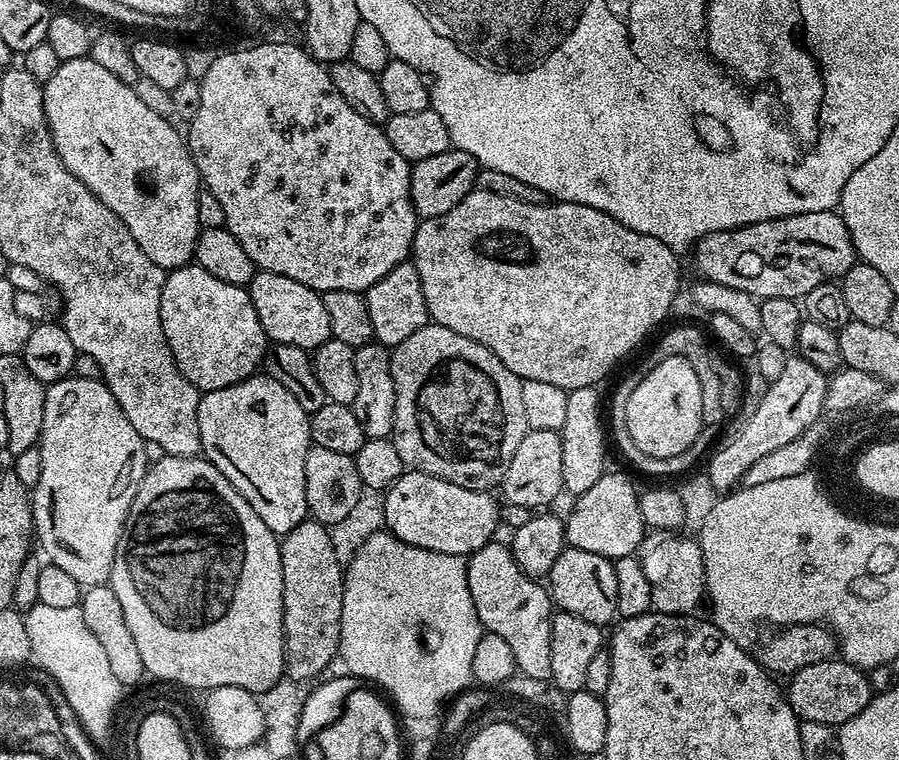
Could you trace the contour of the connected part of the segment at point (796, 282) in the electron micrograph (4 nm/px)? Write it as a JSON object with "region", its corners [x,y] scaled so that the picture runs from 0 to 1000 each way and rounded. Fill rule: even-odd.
{"region":[[[933,278],[907,279],[875,284],[869,289],[843,292],[834,297],[818,300],[811,305],[795,305],[782,311],[772,324],[774,353],[782,367],[799,371],[803,376],[816,376],[816,382],[830,382],[830,387],[845,395],[852,392],[893,392],[905,376],[933,370],[941,355],[954,346],[952,325],[945,313],[945,303]]]}

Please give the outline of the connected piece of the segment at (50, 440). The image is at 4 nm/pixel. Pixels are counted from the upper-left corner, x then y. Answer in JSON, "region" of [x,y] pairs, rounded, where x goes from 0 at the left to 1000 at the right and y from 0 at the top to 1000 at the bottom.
{"region":[[[81,492],[75,495],[72,500],[66,500],[50,509],[47,566],[44,567],[44,582],[42,586],[47,597],[47,625],[42,628],[40,641],[34,643],[36,680],[38,682],[38,692],[40,693],[38,705],[42,712],[42,721],[46,721],[43,725],[51,733],[52,741],[65,745],[68,750],[73,750],[73,755],[78,755],[82,761],[82,766],[87,766],[91,771],[115,768],[123,759],[125,746],[127,745],[127,729],[131,724],[131,713],[138,701],[140,682],[145,676],[145,666],[154,650],[154,639],[158,634],[160,622],[167,614],[162,603],[160,582],[154,571],[154,566],[149,566],[149,561],[145,561],[145,550],[140,550],[136,534],[131,534],[127,518],[120,512],[115,499],[100,499]]]}

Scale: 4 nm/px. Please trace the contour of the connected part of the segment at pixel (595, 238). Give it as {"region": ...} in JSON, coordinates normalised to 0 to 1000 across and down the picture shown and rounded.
{"region":[[[533,245],[518,255],[518,261],[514,261],[514,266],[505,271],[505,276],[496,276],[496,282],[487,282],[477,289],[468,288],[464,293],[463,309],[458,312],[456,342],[465,355],[465,366],[469,366],[469,387],[474,392],[477,417],[484,425],[505,434],[505,439],[514,439],[514,445],[523,445],[541,455],[580,501],[613,503],[615,508],[627,511],[632,517],[647,508],[666,507],[666,500],[693,468],[701,467],[742,418],[743,409],[756,384],[758,338],[747,328],[744,317],[733,316],[723,305],[705,303],[702,297],[687,292],[671,274],[652,271],[640,263],[620,263],[604,268],[581,266],[576,261],[549,255]]]}

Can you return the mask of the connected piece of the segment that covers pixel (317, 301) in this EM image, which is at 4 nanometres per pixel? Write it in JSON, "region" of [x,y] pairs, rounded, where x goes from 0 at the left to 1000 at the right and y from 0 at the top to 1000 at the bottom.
{"region":[[[286,357],[274,378],[283,408],[287,408],[287,424],[291,424],[291,434],[303,453],[350,461],[367,446],[367,417],[363,413],[359,388],[345,376],[336,376],[336,371],[327,371],[327,366],[314,361]]]}

